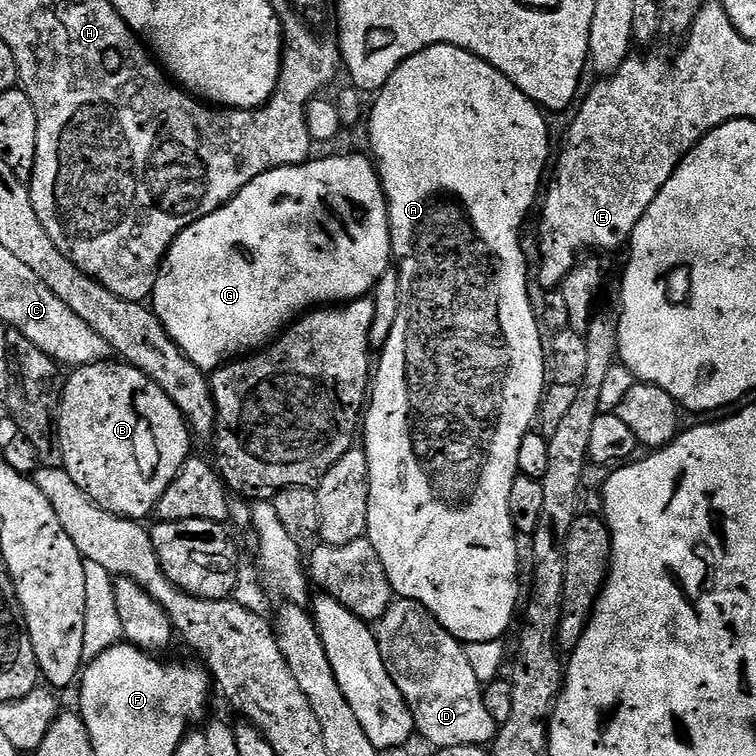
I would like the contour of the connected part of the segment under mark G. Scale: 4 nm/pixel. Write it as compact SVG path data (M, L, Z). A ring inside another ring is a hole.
M324 156L321 160L312 158L303 164L270 170L254 178L254 182L246 185L234 199L222 205L217 212L191 224L172 244L166 263L156 277L156 288L150 297L150 307L168 336L206 374L215 372L225 362L255 353L273 343L293 321L317 306L340 306L345 302L367 297L375 289L382 274L390 271L391 264L388 263L393 263L394 257L392 228L388 225L388 200L384 196L384 185L380 182L377 165L365 156Z

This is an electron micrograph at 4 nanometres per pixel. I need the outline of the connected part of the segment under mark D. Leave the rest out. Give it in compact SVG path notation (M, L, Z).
M397 599L375 625L374 631L388 672L416 717L416 732L421 737L428 739L436 750L459 744L491 745L496 739L498 725L486 710L484 690L478 674L474 674L474 666L470 666L468 649L441 626L426 606L413 600Z

